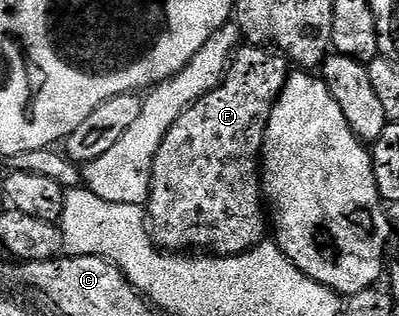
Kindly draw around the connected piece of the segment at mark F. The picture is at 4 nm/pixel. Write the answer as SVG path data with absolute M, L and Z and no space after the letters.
M246 43L238 47L229 62L229 68L221 79L221 85L207 94L203 94L171 126L167 132L167 138L163 140L163 146L159 148L159 154L155 156L153 163L153 185L149 188L147 201L147 220L151 225L151 235L158 245L165 250L208 250L219 256L237 256L241 252L248 252L255 245L266 239L267 232L267 205L263 199L261 190L261 151L263 150L263 138L267 134L267 122L271 118L271 110L283 90L291 71L290 61L286 60L280 52L270 50L265 46Z

